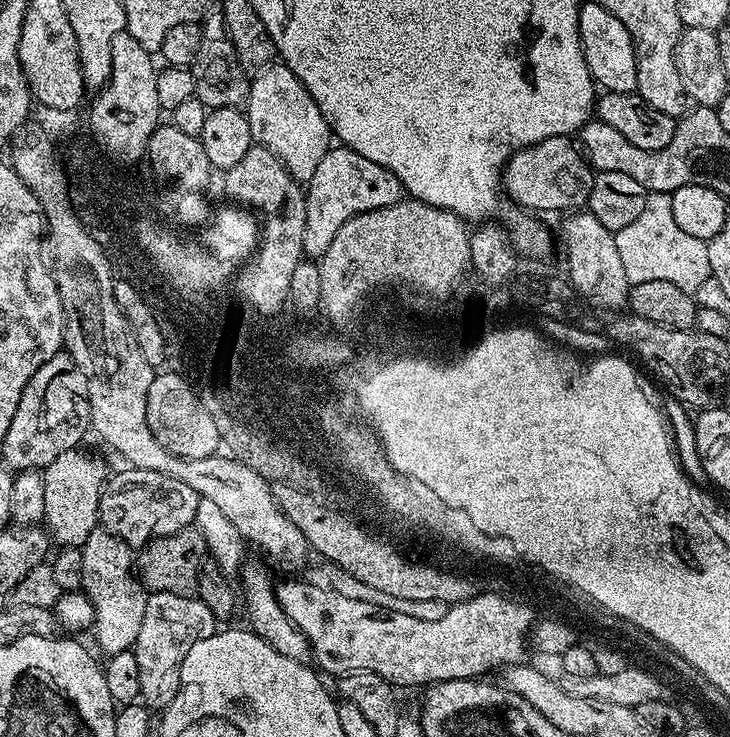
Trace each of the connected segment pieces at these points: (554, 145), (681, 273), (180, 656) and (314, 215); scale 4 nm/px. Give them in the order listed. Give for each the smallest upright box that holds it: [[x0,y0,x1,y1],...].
[[502,136,596,204],[614,192,712,294],[134,592,218,710],[302,147,401,257]]

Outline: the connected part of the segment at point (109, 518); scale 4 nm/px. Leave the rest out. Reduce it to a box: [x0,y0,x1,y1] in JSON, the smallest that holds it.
[99,466,202,550]

